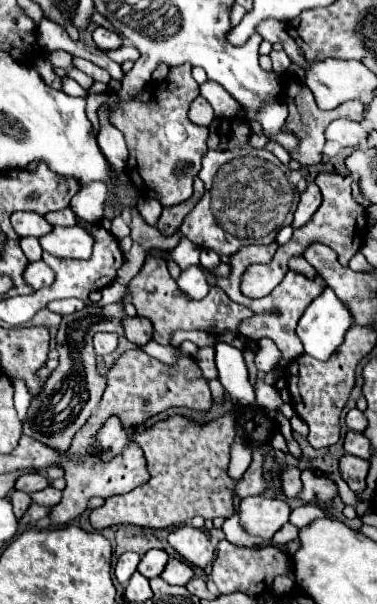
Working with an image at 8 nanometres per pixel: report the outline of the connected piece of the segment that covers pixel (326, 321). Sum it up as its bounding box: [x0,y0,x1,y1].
[296,286,352,360]

